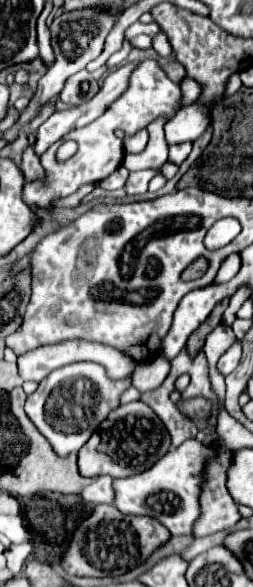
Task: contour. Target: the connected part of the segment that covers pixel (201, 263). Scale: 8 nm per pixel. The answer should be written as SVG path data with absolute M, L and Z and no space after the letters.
M195 259L195 261L191 263L191 267L187 267L187 269L183 271L183 281L189 281L191 275L203 275L205 271L207 271L207 261L205 261L205 259Z

